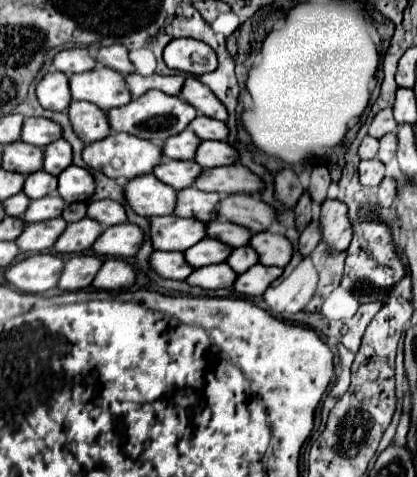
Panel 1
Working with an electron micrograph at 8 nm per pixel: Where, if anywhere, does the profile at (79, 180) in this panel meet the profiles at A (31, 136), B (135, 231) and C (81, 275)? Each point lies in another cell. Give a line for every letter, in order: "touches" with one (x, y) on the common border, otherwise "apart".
A: apart
B: apart
C: apart

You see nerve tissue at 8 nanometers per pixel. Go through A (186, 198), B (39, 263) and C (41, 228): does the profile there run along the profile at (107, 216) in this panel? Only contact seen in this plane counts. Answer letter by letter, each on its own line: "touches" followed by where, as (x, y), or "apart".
A: apart
B: apart
C: apart

